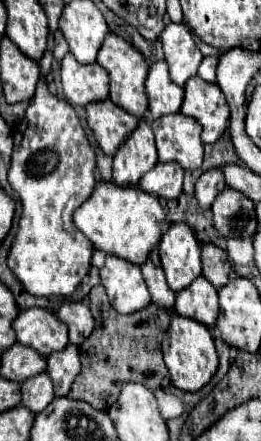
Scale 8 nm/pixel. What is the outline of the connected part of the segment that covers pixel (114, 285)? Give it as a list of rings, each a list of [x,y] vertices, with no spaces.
[[[107,256],[101,268],[101,284],[107,290],[111,306],[119,314],[133,314],[151,304],[149,290],[141,276],[141,268],[121,258]]]

